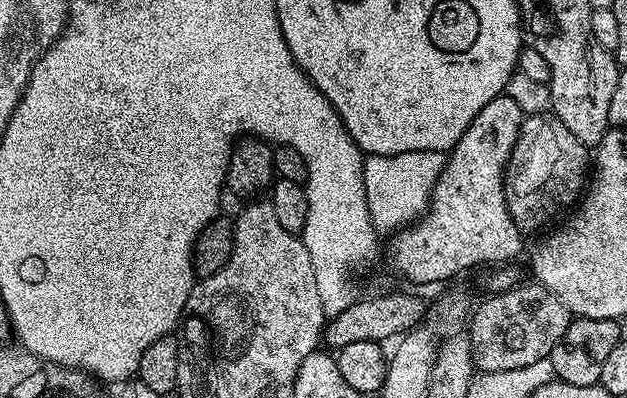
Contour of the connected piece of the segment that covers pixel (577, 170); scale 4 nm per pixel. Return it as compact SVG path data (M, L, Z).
M537 113L534 117L526 116L521 123L521 130L517 136L515 147L509 156L509 166L505 169L505 198L507 207L511 211L511 219L521 228L522 234L529 235L536 229L544 230L549 220L556 213L561 213L565 208L576 206L583 190L587 185L587 170L591 165L591 153L587 146L563 123L558 117Z

